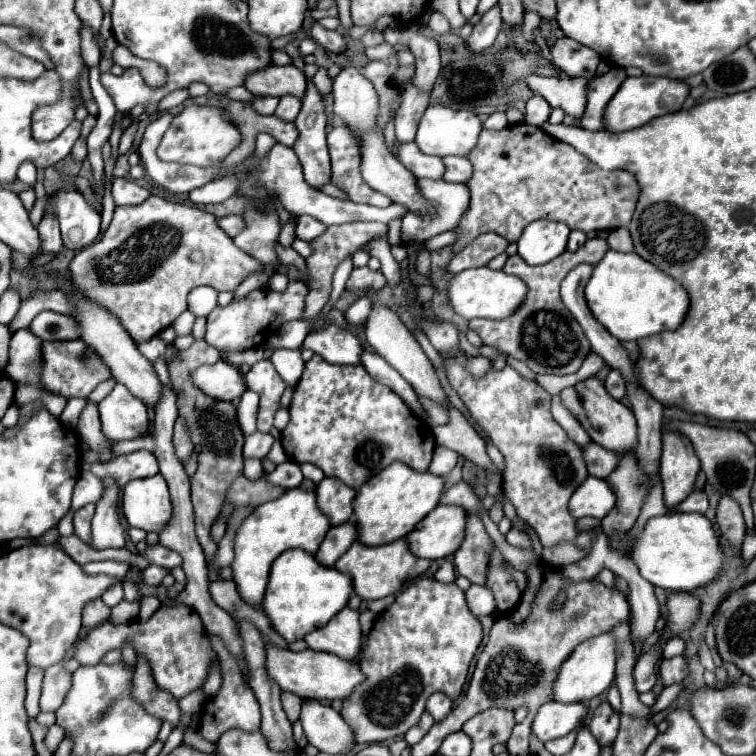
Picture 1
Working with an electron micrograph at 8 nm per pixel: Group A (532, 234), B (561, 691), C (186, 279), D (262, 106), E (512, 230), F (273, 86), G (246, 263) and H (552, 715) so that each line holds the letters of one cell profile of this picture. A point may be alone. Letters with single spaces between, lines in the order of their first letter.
A
B
C G
D
E
F
H

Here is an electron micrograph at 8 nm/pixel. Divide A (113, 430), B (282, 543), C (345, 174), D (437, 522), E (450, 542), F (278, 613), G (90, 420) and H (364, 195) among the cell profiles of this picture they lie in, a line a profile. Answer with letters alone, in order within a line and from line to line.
A
B
C H
D E
F
G

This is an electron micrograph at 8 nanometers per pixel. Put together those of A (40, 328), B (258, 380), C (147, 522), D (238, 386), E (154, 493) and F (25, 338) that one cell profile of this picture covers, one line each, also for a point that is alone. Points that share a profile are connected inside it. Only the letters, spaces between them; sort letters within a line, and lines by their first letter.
A
B
C E
D
F

